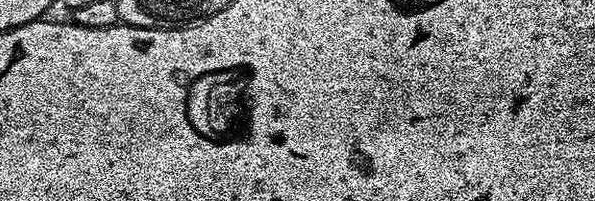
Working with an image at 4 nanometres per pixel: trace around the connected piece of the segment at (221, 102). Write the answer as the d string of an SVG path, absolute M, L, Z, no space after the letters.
M229 64L229 68L216 68L211 72L200 72L188 84L185 91L185 117L190 126L195 126L197 136L201 140L209 140L209 144L233 144L233 140L249 140L244 130L237 128L213 128L213 124L237 124L244 126L255 117L251 114L253 103L249 97L249 83L253 81L253 68L246 64Z

